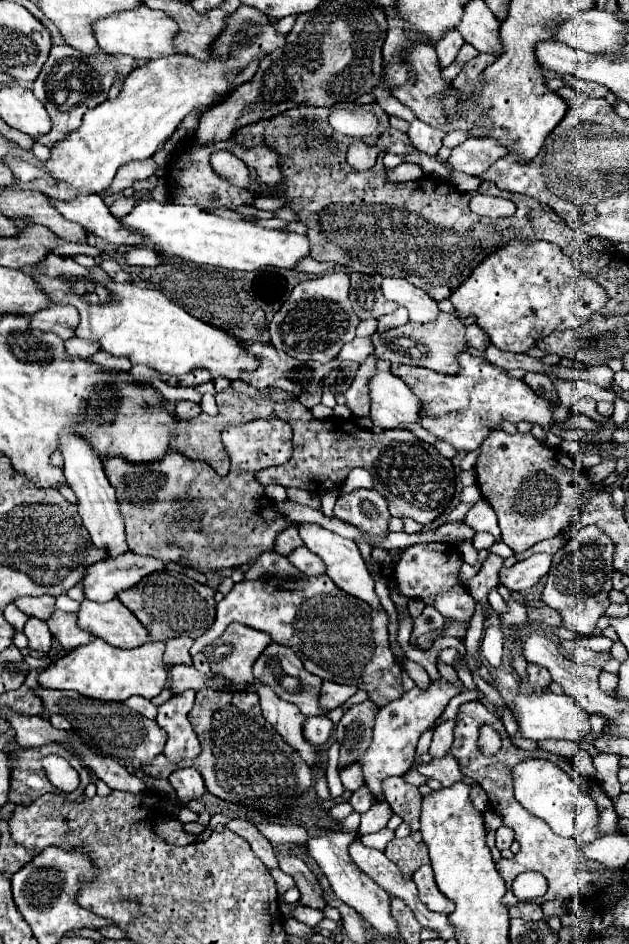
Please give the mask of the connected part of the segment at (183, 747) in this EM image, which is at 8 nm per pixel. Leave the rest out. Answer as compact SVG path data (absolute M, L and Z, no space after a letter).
M186 691L158 707L156 723L168 733L164 755L172 763L178 763L182 759L196 759L200 755L198 737L194 735L194 729L188 721L188 713L194 705L194 695L194 691Z

